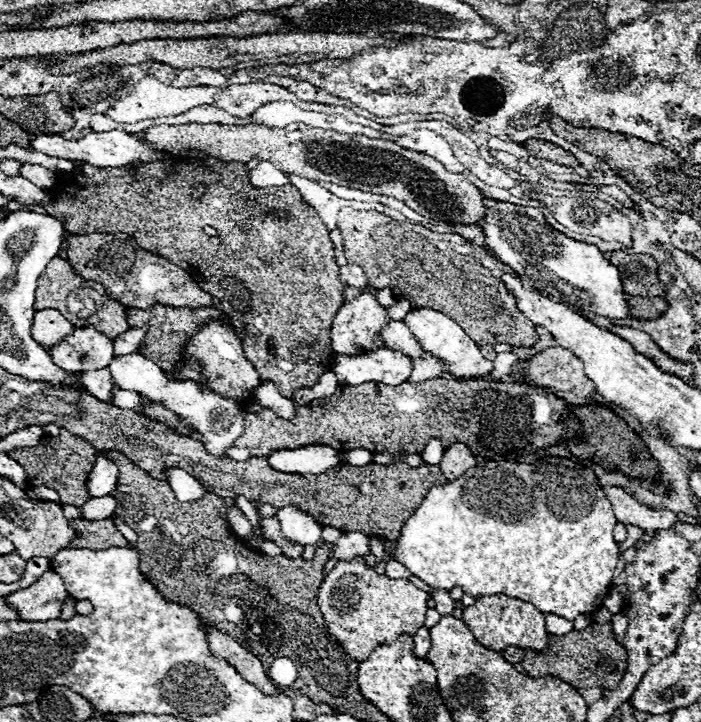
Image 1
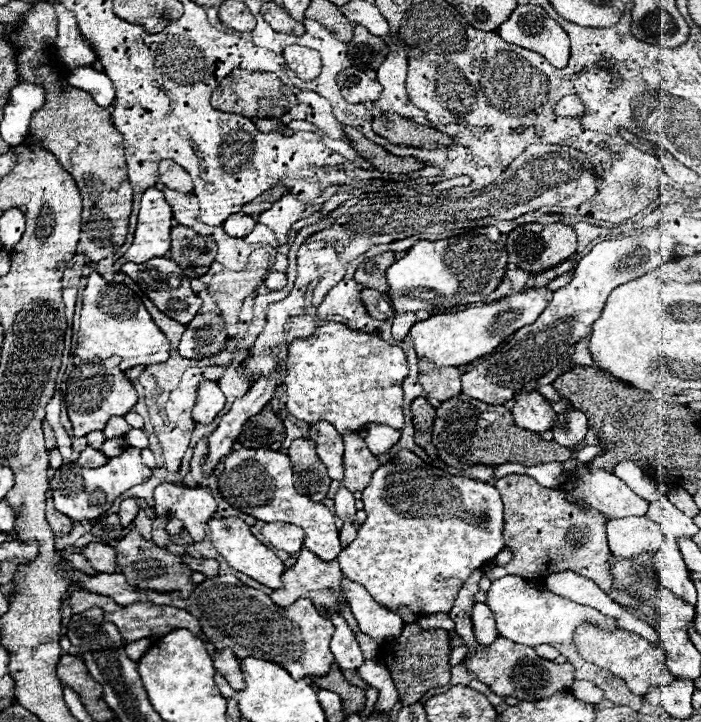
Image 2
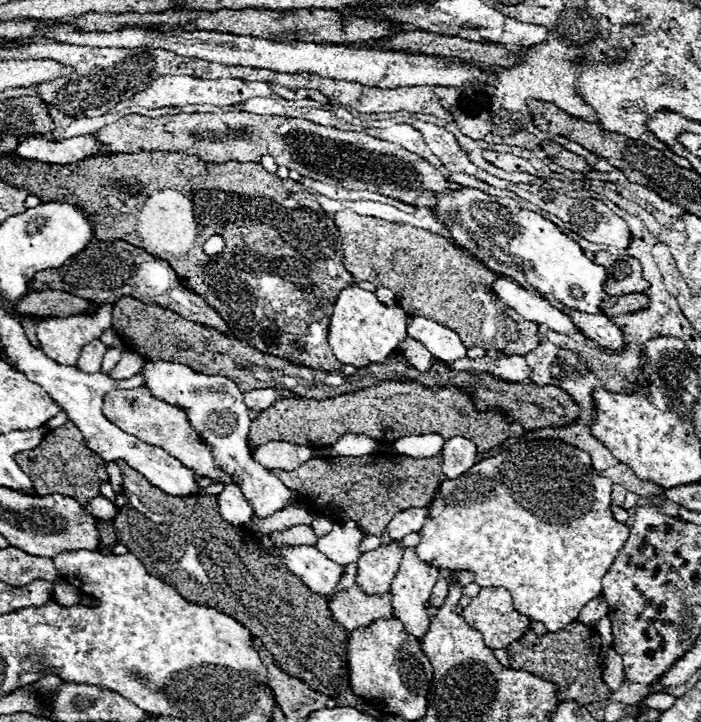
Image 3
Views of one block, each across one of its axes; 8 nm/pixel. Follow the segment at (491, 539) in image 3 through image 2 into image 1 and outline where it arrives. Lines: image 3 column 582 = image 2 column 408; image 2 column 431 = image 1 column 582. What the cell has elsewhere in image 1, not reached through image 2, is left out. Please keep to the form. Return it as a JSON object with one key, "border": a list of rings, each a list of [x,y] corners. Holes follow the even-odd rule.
{"border":[[[548,456],[546,460],[536,460],[534,464],[518,464],[518,462],[510,464],[510,462],[486,460],[486,462],[470,468],[458,480],[446,482],[442,486],[432,486],[432,490],[428,490],[428,496],[418,506],[414,516],[402,526],[402,536],[398,538],[398,546],[396,546],[396,560],[400,564],[404,564],[414,576],[424,580],[428,586],[450,590],[458,584],[458,586],[464,588],[464,592],[468,592],[472,596],[504,592],[506,596],[512,596],[516,600],[524,600],[524,602],[534,604],[544,614],[556,614],[564,620],[574,622],[576,616],[580,616],[580,614],[596,612],[602,606],[602,600],[612,586],[612,574],[616,570],[618,548],[620,548],[618,542],[612,536],[614,524],[616,524],[616,518],[614,518],[614,512],[612,512],[612,504],[602,494],[602,488],[598,484],[598,478],[596,478],[592,468],[584,468],[582,464],[576,464],[574,460],[560,458],[560,456]]]}

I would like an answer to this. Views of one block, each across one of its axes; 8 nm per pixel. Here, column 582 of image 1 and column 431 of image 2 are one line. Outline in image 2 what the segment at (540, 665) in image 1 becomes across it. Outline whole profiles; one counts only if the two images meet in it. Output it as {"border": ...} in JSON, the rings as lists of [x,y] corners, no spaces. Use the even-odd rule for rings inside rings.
{"border":[[[406,624],[402,634],[378,648],[378,662],[390,668],[400,700],[408,706],[418,702],[430,688],[440,688],[450,682],[450,640],[448,630],[422,630],[418,624]]]}

